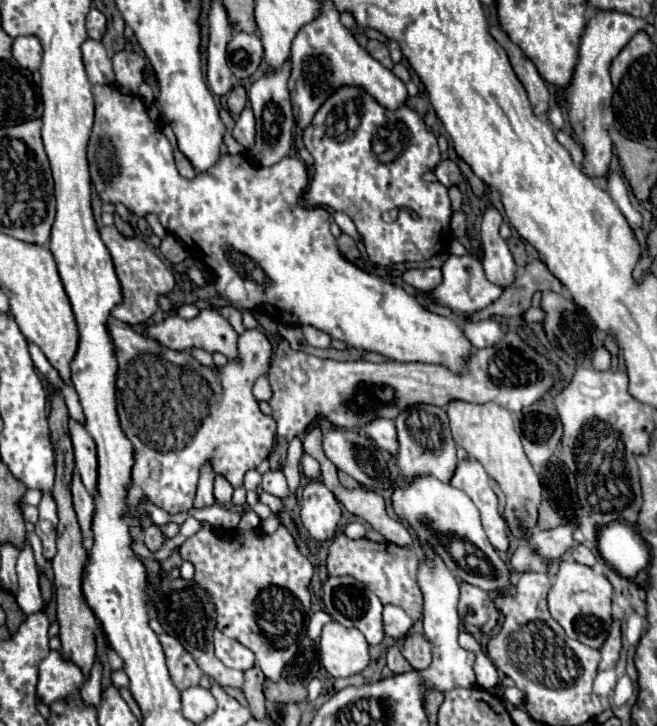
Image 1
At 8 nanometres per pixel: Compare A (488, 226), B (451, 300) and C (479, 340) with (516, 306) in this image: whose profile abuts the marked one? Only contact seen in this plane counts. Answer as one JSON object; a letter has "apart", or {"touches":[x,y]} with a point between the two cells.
{"A":{"touches":[514,280]},"B":{"touches":[488,305]},"C":{"touches":[479,318]}}

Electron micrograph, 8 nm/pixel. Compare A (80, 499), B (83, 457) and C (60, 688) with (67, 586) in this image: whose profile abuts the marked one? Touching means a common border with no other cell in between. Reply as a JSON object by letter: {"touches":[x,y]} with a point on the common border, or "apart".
{"A":{"touches":[73,506]},"B":{"touches":[71,442]},"C":{"touches":[73,663]}}

